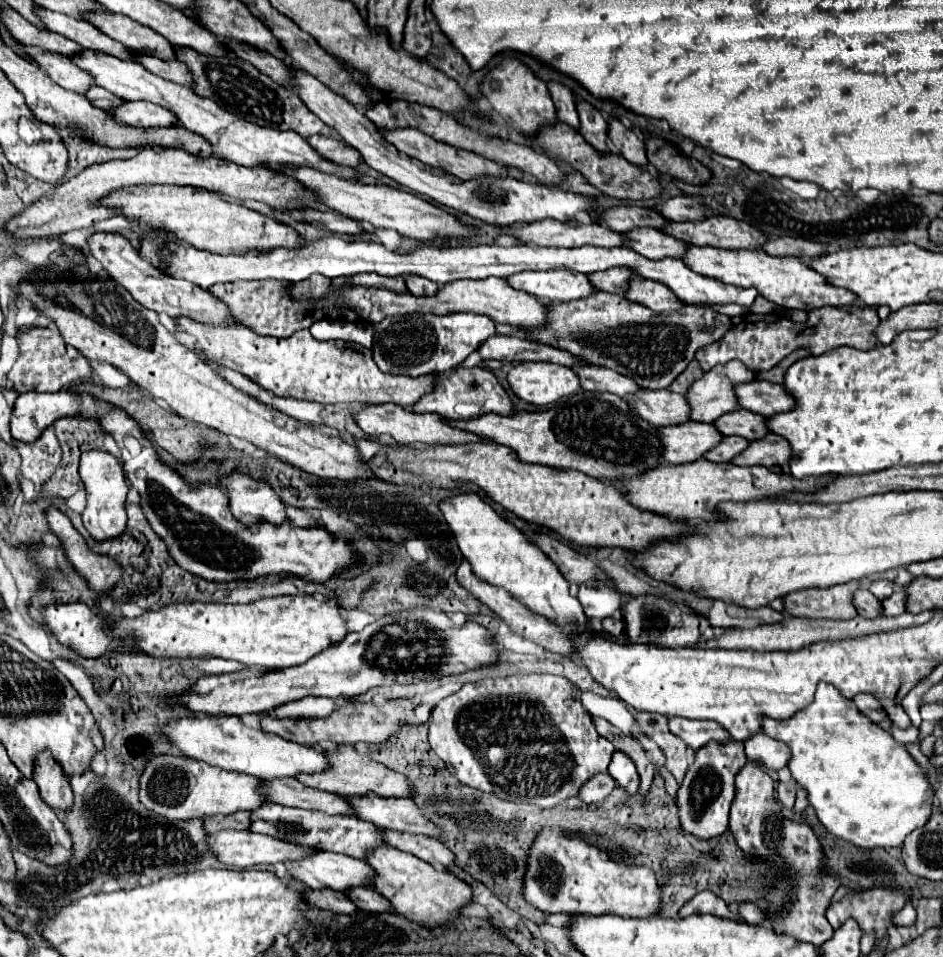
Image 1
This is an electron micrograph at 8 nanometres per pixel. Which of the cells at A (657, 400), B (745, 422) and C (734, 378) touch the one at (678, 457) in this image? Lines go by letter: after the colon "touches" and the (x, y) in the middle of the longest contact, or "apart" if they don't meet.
A: touches (675, 424)
B: touches (718, 429)
C: touches (702, 421)

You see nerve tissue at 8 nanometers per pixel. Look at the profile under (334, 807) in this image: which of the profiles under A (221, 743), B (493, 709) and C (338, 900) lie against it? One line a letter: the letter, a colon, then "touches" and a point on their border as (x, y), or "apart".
A: touches (281, 779)
B: apart
C: apart

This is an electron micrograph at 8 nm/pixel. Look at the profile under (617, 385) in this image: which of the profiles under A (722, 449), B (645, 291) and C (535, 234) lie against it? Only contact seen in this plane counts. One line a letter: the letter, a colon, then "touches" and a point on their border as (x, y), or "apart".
A: apart
B: apart
C: apart

